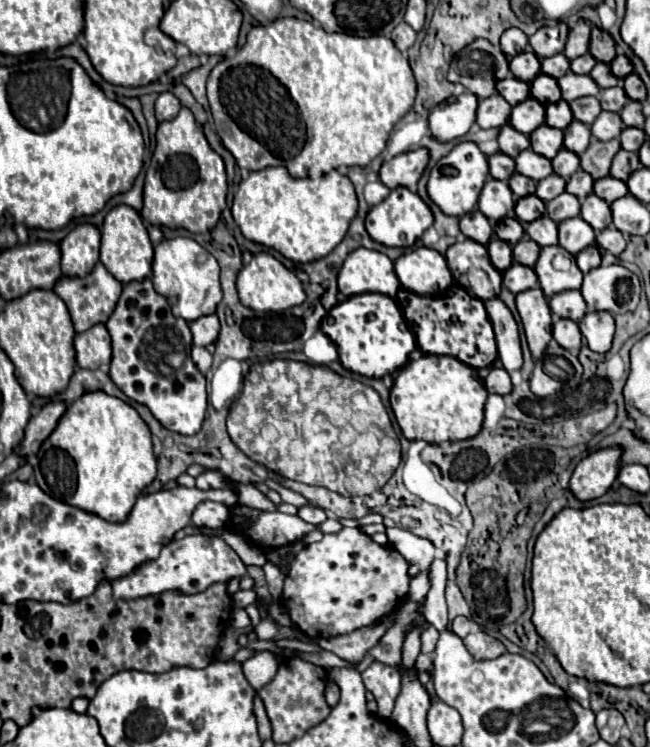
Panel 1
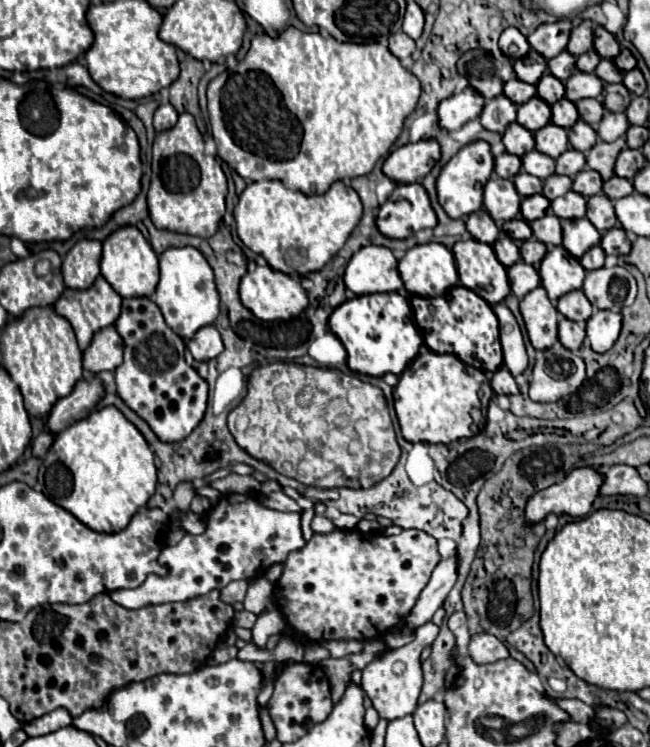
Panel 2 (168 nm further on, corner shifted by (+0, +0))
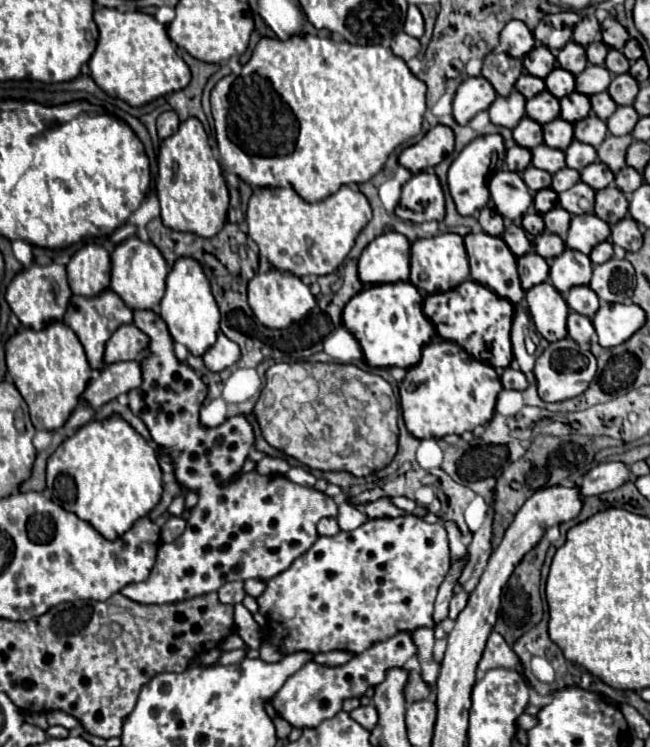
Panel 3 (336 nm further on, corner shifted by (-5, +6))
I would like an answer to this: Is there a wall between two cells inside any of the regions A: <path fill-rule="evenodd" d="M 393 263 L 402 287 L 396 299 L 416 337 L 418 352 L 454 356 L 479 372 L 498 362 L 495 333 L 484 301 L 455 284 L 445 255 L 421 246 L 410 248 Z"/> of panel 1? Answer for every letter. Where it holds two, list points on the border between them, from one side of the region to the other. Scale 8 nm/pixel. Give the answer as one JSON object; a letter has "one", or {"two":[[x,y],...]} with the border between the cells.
{"A":{"two":[[454,284],[451,284],[440,293],[431,295],[415,294],[402,288]]}}

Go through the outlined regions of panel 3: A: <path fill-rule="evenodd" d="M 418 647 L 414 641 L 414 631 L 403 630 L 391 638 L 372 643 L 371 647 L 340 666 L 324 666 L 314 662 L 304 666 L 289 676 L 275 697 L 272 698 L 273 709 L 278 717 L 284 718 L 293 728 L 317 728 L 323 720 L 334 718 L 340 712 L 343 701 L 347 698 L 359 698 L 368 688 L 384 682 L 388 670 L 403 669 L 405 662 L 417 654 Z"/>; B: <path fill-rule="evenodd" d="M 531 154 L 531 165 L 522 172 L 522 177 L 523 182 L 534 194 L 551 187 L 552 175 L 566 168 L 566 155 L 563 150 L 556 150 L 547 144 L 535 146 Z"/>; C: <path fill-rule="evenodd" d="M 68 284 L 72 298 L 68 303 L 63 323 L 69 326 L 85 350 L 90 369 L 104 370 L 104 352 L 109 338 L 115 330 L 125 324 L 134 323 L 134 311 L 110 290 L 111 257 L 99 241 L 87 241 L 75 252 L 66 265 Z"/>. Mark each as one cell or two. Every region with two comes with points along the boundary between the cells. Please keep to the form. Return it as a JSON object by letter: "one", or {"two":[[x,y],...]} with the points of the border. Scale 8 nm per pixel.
{"A":"one","B":{"two":[[531,165],[542,169],[552,174]]},"C":{"two":[[109,289],[104,289],[92,297],[72,295]]}}

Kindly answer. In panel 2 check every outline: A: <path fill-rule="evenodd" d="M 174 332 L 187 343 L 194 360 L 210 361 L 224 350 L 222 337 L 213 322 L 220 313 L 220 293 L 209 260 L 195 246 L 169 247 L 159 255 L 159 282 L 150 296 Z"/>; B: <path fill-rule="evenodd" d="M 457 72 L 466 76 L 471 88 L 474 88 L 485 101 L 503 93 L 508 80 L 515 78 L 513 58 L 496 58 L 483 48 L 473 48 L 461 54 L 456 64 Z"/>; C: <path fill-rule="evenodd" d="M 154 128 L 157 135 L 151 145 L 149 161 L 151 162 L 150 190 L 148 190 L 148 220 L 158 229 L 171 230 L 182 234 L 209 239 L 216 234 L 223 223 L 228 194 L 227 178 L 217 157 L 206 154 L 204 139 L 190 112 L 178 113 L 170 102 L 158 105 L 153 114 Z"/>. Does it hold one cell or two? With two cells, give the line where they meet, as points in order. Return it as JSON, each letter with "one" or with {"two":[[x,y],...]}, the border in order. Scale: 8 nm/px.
{"A":{"two":[[212,325],[203,325],[186,342]]},"B":"one","C":{"two":[[179,113],[171,127],[157,133]]}}

